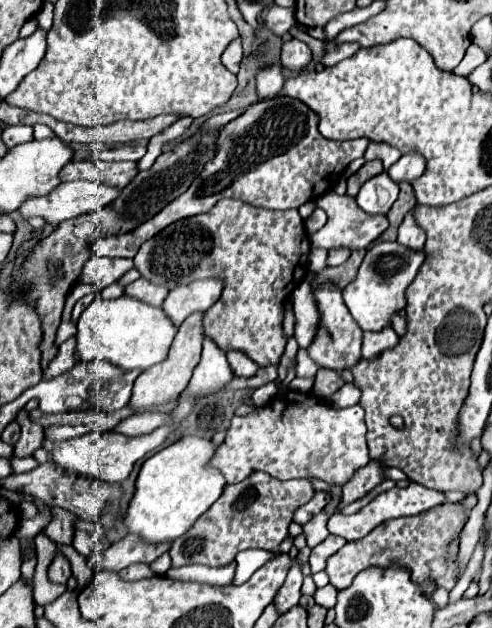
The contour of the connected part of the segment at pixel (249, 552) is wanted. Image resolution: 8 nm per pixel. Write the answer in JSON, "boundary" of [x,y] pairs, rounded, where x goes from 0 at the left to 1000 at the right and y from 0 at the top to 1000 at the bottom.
{"boundary":[[[502,874],[486,879],[478,893],[482,896],[474,932],[488,932],[502,925],[510,916],[545,892],[567,885],[533,874]]]}

